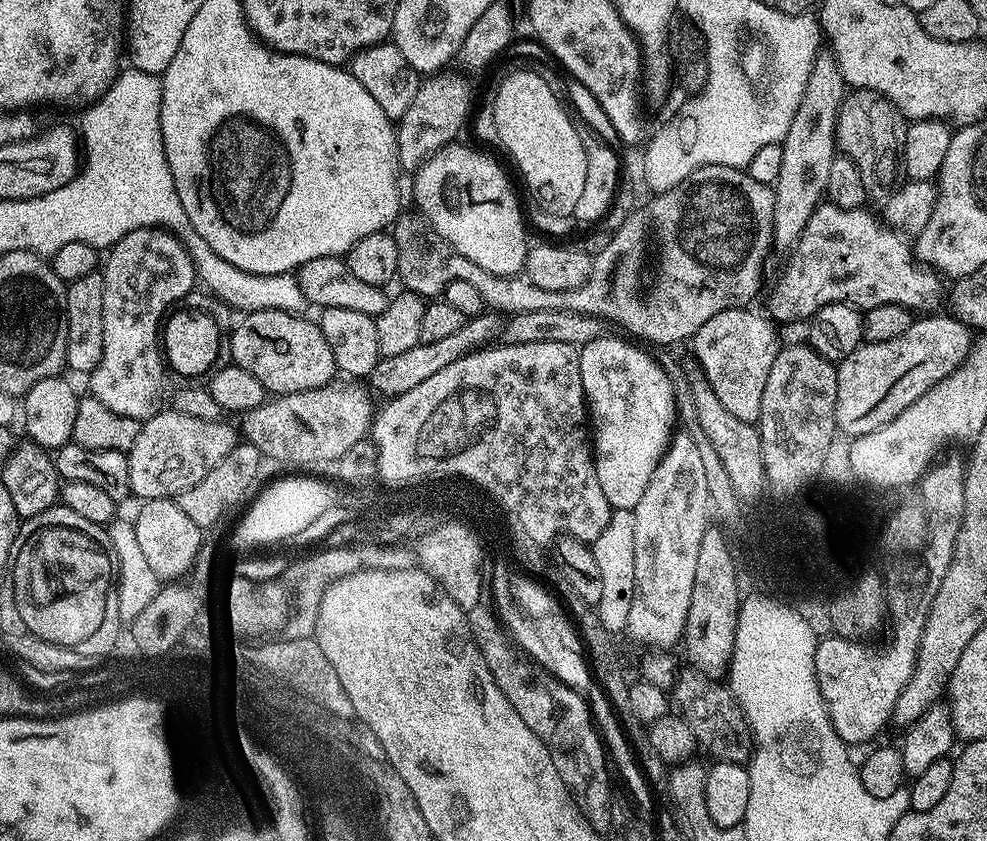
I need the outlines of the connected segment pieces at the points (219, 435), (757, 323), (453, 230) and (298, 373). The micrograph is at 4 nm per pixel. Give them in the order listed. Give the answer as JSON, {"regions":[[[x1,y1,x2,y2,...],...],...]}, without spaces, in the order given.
{"regions":[[[175,410,157,411,156,415,143,421,138,430,138,438,134,438,134,446,130,446,126,453,128,457,128,491,133,497,137,496,137,501,146,500,162,500,165,498,179,497,180,493,185,492,190,486,194,486,198,482,202,482,202,478,206,478,206,474,210,474,210,470,214,470,214,466,218,466,218,462,222,462,222,458,226,458,226,454,230,454,230,450,238,443,238,436,235,431,231,432,227,428,227,423,202,422,199,418,187,417,186,414,178,413]],[[745,306,714,314,710,322,702,325,702,330,692,335,690,347,700,363,697,364,699,371,710,382,714,394,718,394,718,402,722,402,734,418,756,424,762,410,762,390,766,390,766,378,770,378,770,366,774,366,782,341,776,333,777,325,767,315,759,316,752,310]],[[460,143,447,144,415,172,413,180,416,181,412,184,412,192,416,195,415,207,432,223,441,241,455,255,470,258,474,266,482,266,482,270,495,276,523,273,530,239,528,240,528,232,524,229,524,216,520,213,516,192,512,189,507,174,486,153,479,152,476,148,467,148]],[[282,310,249,312,232,332,231,359,242,370,250,370,269,393,283,394,326,387,337,375,334,354,322,338,319,323]]]}

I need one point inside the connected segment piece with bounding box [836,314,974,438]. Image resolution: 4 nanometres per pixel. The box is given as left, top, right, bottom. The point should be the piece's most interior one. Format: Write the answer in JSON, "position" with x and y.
{"position":[877,381]}

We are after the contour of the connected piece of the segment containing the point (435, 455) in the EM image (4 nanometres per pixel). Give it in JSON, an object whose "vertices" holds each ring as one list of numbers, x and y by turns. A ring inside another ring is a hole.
{"vertices":[[513,342,501,343,499,346,478,348,476,351,458,358,458,362,450,362,438,374,426,378,414,390,406,390,406,394,391,397,384,409,375,413,371,422,370,439,378,450,378,476,387,476,389,480,411,481,419,477,444,476,449,473,454,476,471,478,479,484,487,485,492,492,500,496,508,509,516,512,523,527,531,532,536,540,548,540,549,537,564,537,573,540,594,542,606,530,612,521,613,509,610,502,606,502,606,494,602,494,602,485,598,482,598,470,594,455,594,436,590,431,590,416,586,411,584,387,582,386,582,366,580,365,580,348,567,345,566,342,526,342,518,344]]}

